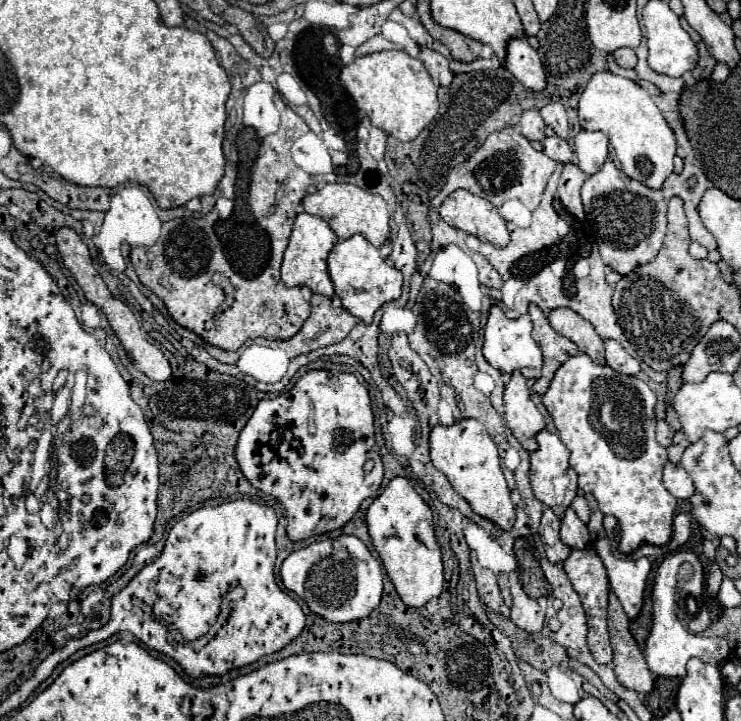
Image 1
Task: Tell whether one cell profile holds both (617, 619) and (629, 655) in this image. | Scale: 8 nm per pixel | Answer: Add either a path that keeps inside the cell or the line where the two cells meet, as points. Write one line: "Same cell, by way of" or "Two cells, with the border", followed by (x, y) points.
Same cell, by way of (626, 638)

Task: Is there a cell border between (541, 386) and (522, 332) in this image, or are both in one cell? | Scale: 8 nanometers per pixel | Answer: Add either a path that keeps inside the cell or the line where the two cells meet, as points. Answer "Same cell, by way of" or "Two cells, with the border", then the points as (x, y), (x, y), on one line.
Two cells, with the border (528, 314), (533, 323), (532, 337), (534, 338), (534, 341), (538, 343), (543, 353), (542, 374), (540, 378), (536, 379)

